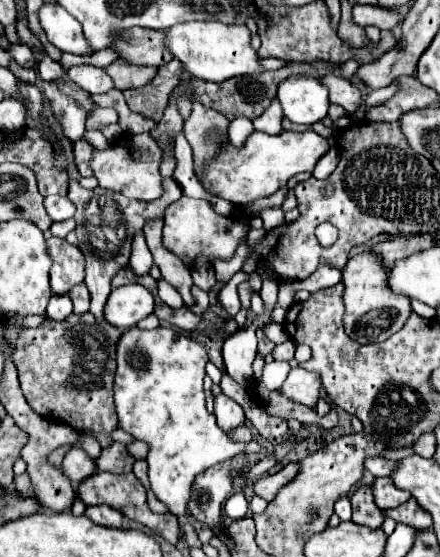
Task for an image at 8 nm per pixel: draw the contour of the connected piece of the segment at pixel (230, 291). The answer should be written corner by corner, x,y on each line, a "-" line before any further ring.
237,272
237,274
229,280
229,284
225,284
225,286
219,290
219,302
221,302
221,306
223,306
223,310
225,310
225,314
227,314
229,320
235,318
237,312
241,310
241,302
239,302
239,296
237,296
237,284
239,284
241,280
247,280
247,274

